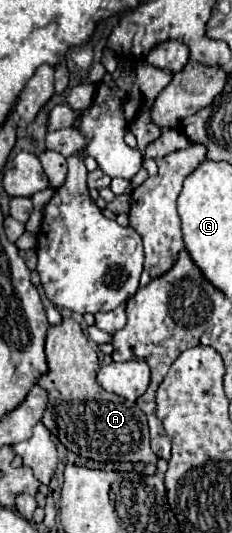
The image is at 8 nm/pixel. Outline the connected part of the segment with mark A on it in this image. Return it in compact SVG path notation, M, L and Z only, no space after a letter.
M70 316L62 318L62 324L50 326L46 336L46 360L48 360L48 374L38 380L38 384L48 392L48 408L44 412L42 424L66 446L66 450L96 460L96 462L144 462L156 464L156 454L150 448L148 436L148 422L146 414L138 408L136 402L120 398L116 394L108 394L96 382L96 372L100 370L98 356L90 346L88 338L84 336L80 324L76 324Z

